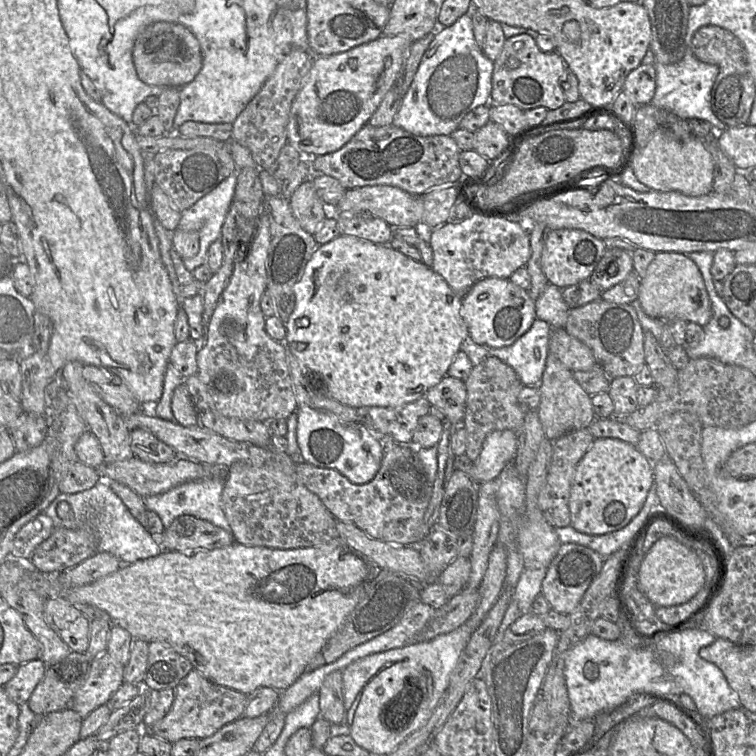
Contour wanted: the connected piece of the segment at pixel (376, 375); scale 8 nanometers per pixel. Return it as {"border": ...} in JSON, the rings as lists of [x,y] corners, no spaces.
{"border":[[[342,234],[328,243],[318,244],[306,264],[301,279],[295,283],[293,290],[295,308],[285,324],[287,330],[285,345],[301,365],[321,381],[325,393],[329,397],[355,409],[373,406],[394,408],[425,397],[426,392],[447,375],[451,363],[460,351],[462,342],[469,335],[468,328],[461,315],[462,298],[457,296],[444,278],[432,268],[394,250],[389,244],[376,244],[357,236]]]}

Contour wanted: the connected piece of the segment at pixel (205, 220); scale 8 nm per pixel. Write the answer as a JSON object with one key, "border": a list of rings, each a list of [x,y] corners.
{"border":[[[237,172],[221,181],[212,191],[181,213],[178,229],[199,234],[199,251],[189,259],[182,259],[186,269],[192,271],[205,264],[210,245],[221,238],[222,227],[234,200]]]}

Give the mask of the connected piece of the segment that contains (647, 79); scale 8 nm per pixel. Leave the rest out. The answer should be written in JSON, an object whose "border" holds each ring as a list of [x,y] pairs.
{"border":[[[640,65],[624,82],[623,92],[638,105],[648,105],[656,90],[656,68],[654,65]]]}

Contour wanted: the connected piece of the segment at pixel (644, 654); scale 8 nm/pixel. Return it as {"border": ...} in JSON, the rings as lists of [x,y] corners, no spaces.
{"border":[[[692,628],[649,637],[653,637],[649,646],[630,648],[619,640],[604,640],[590,634],[565,653],[564,676],[571,722],[593,720],[598,714],[611,711],[641,693],[670,697],[677,702],[680,702],[680,694],[687,694],[706,719],[742,707],[721,669],[700,656],[700,649],[716,640],[714,635],[701,628]]]}

